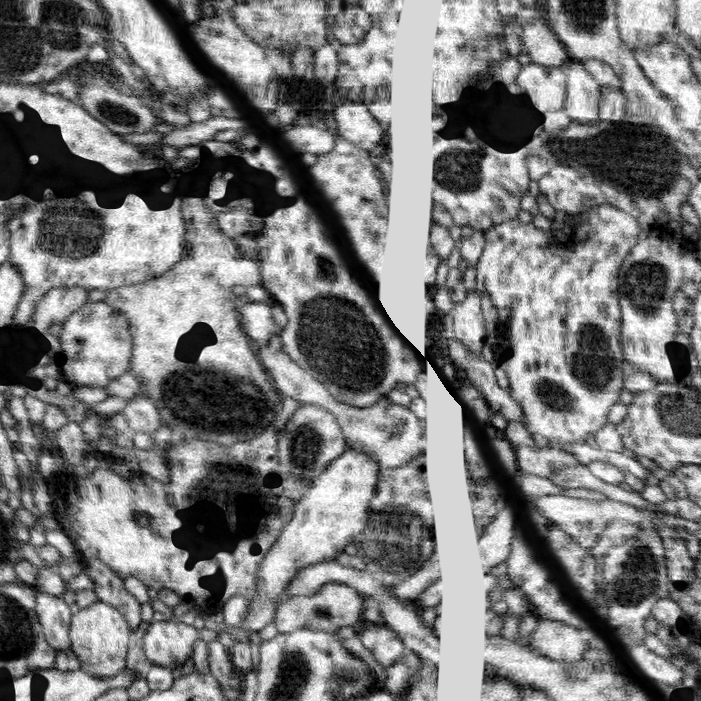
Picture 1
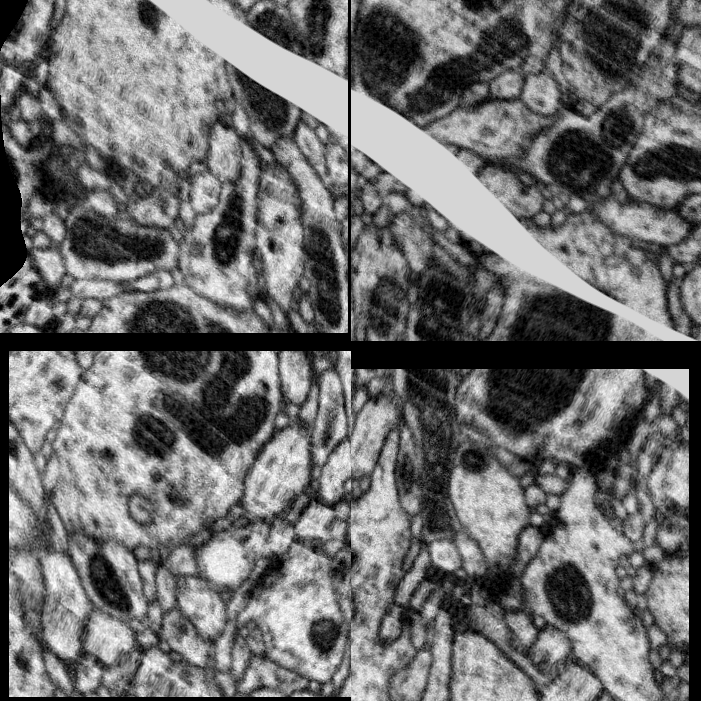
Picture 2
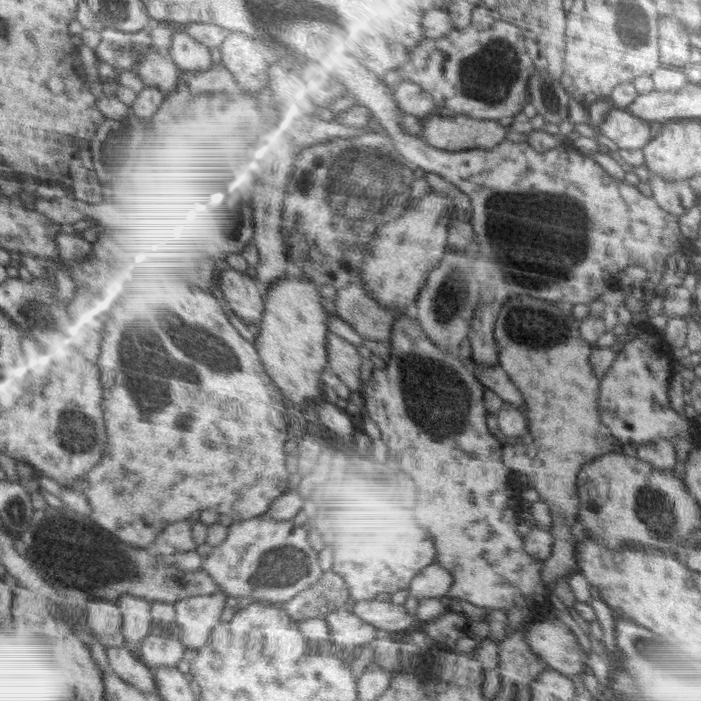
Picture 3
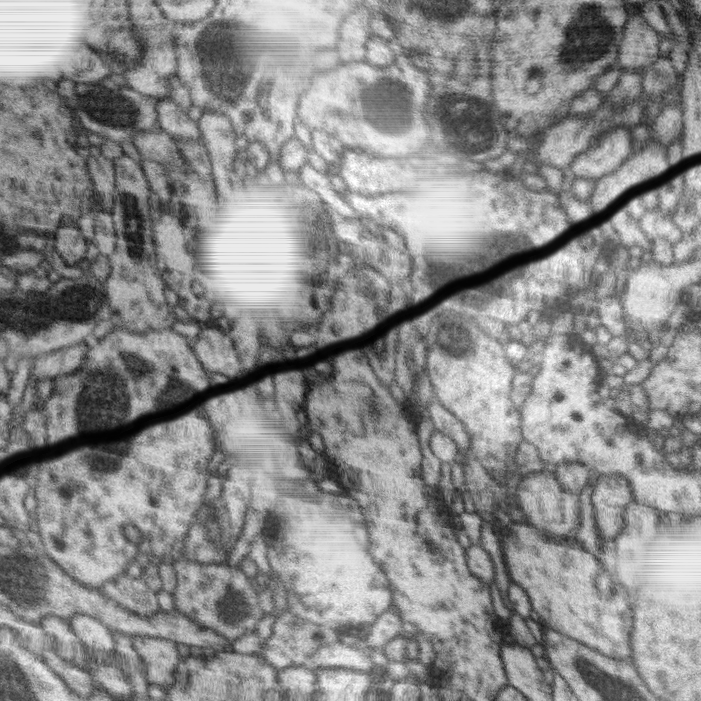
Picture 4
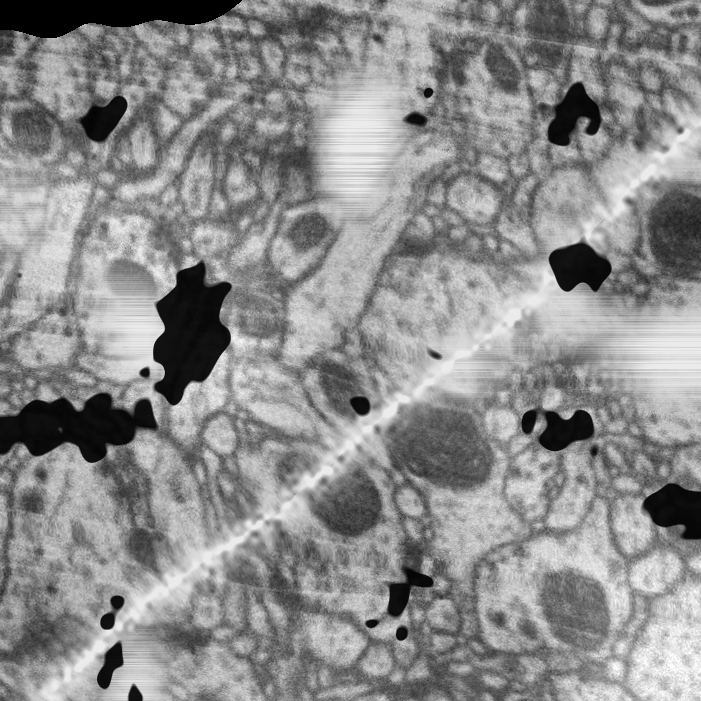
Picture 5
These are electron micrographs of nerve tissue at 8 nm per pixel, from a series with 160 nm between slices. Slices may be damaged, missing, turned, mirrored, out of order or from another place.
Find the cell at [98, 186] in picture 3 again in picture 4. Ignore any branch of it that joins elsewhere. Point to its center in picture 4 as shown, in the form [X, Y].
[72, 245]

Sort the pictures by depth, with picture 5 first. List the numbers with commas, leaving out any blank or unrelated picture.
5, 1, 3, 4, 2

